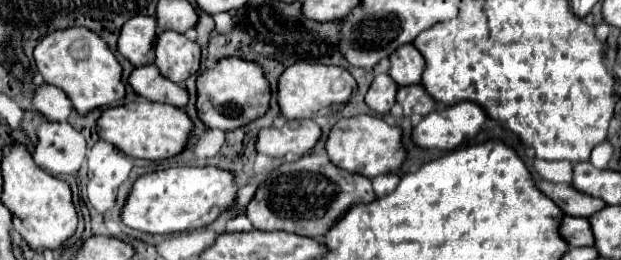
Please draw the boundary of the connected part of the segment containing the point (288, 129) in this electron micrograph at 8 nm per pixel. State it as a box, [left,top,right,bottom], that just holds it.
[256,119,320,157]

